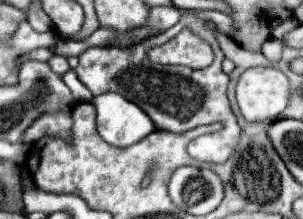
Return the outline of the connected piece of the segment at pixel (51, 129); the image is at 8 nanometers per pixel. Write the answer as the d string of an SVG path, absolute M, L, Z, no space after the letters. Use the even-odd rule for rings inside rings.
M51 111L51 113L41 113L31 127L23 135L23 143L33 143L41 139L43 135L59 135L59 137L69 137L71 133L71 113L67 111Z

